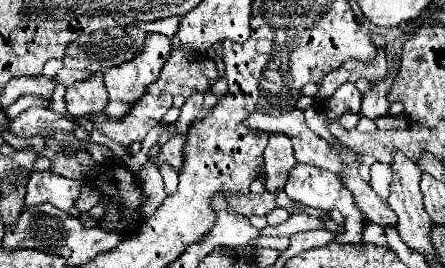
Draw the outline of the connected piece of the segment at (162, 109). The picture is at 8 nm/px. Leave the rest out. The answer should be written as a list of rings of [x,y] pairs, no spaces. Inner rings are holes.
[[[149,91],[129,109],[129,115],[121,119],[109,119],[105,113],[89,115],[93,129],[107,135],[109,139],[129,147],[135,141],[143,141],[145,135],[161,121],[161,117],[171,109],[171,95],[151,95]]]

